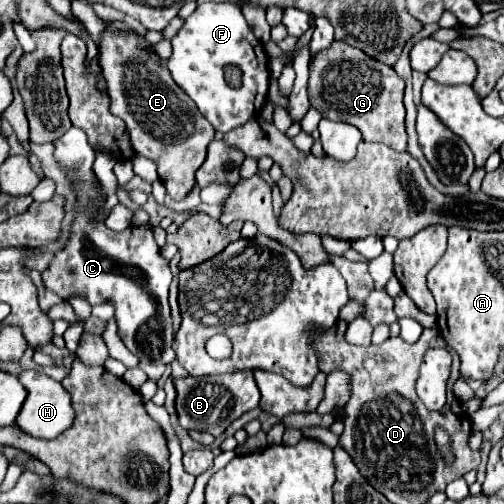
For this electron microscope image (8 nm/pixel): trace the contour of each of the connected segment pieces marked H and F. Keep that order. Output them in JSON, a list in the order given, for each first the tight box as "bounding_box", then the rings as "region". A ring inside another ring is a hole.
[{"bounding_box":[16,370,74,440],"region":[[[24,370],[20,376],[20,382],[24,384],[24,388],[28,390],[28,398],[16,418],[16,424],[30,436],[36,438],[46,438],[52,440],[58,434],[62,434],[64,430],[68,430],[74,422],[74,408],[72,408],[72,400],[68,390],[64,390],[64,386],[56,380],[52,380],[50,376],[46,376],[44,372],[38,370]]]},{"bounding_box":[168,4,268,132],"region":[[[200,4],[192,16],[186,18],[180,32],[172,38],[172,56],[168,70],[174,82],[196,102],[198,110],[214,126],[214,130],[230,132],[256,116],[266,104],[268,94],[268,66],[262,42],[254,36],[238,4]],[[236,66],[242,70],[242,86],[232,88],[224,80],[224,68]]]}]

